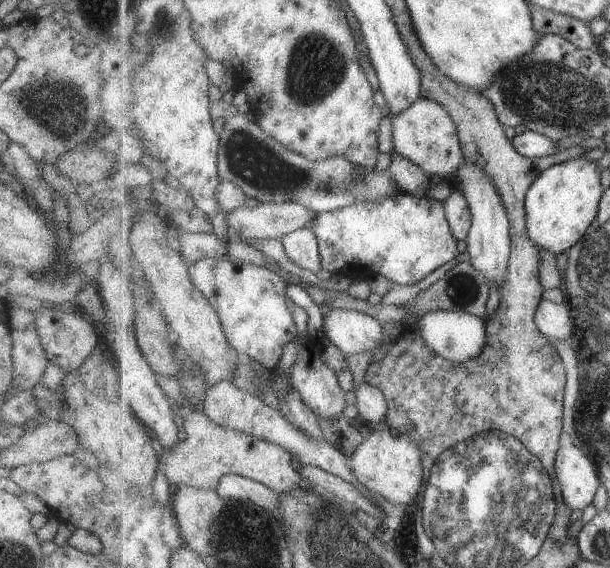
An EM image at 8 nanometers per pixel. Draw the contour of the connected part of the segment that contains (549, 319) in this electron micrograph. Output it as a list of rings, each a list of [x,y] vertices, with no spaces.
[[[567,299],[562,303],[542,300],[536,314],[538,329],[542,331],[542,335],[546,335],[551,342],[564,340],[576,343],[581,332],[574,332],[574,323],[570,317],[571,307]]]

